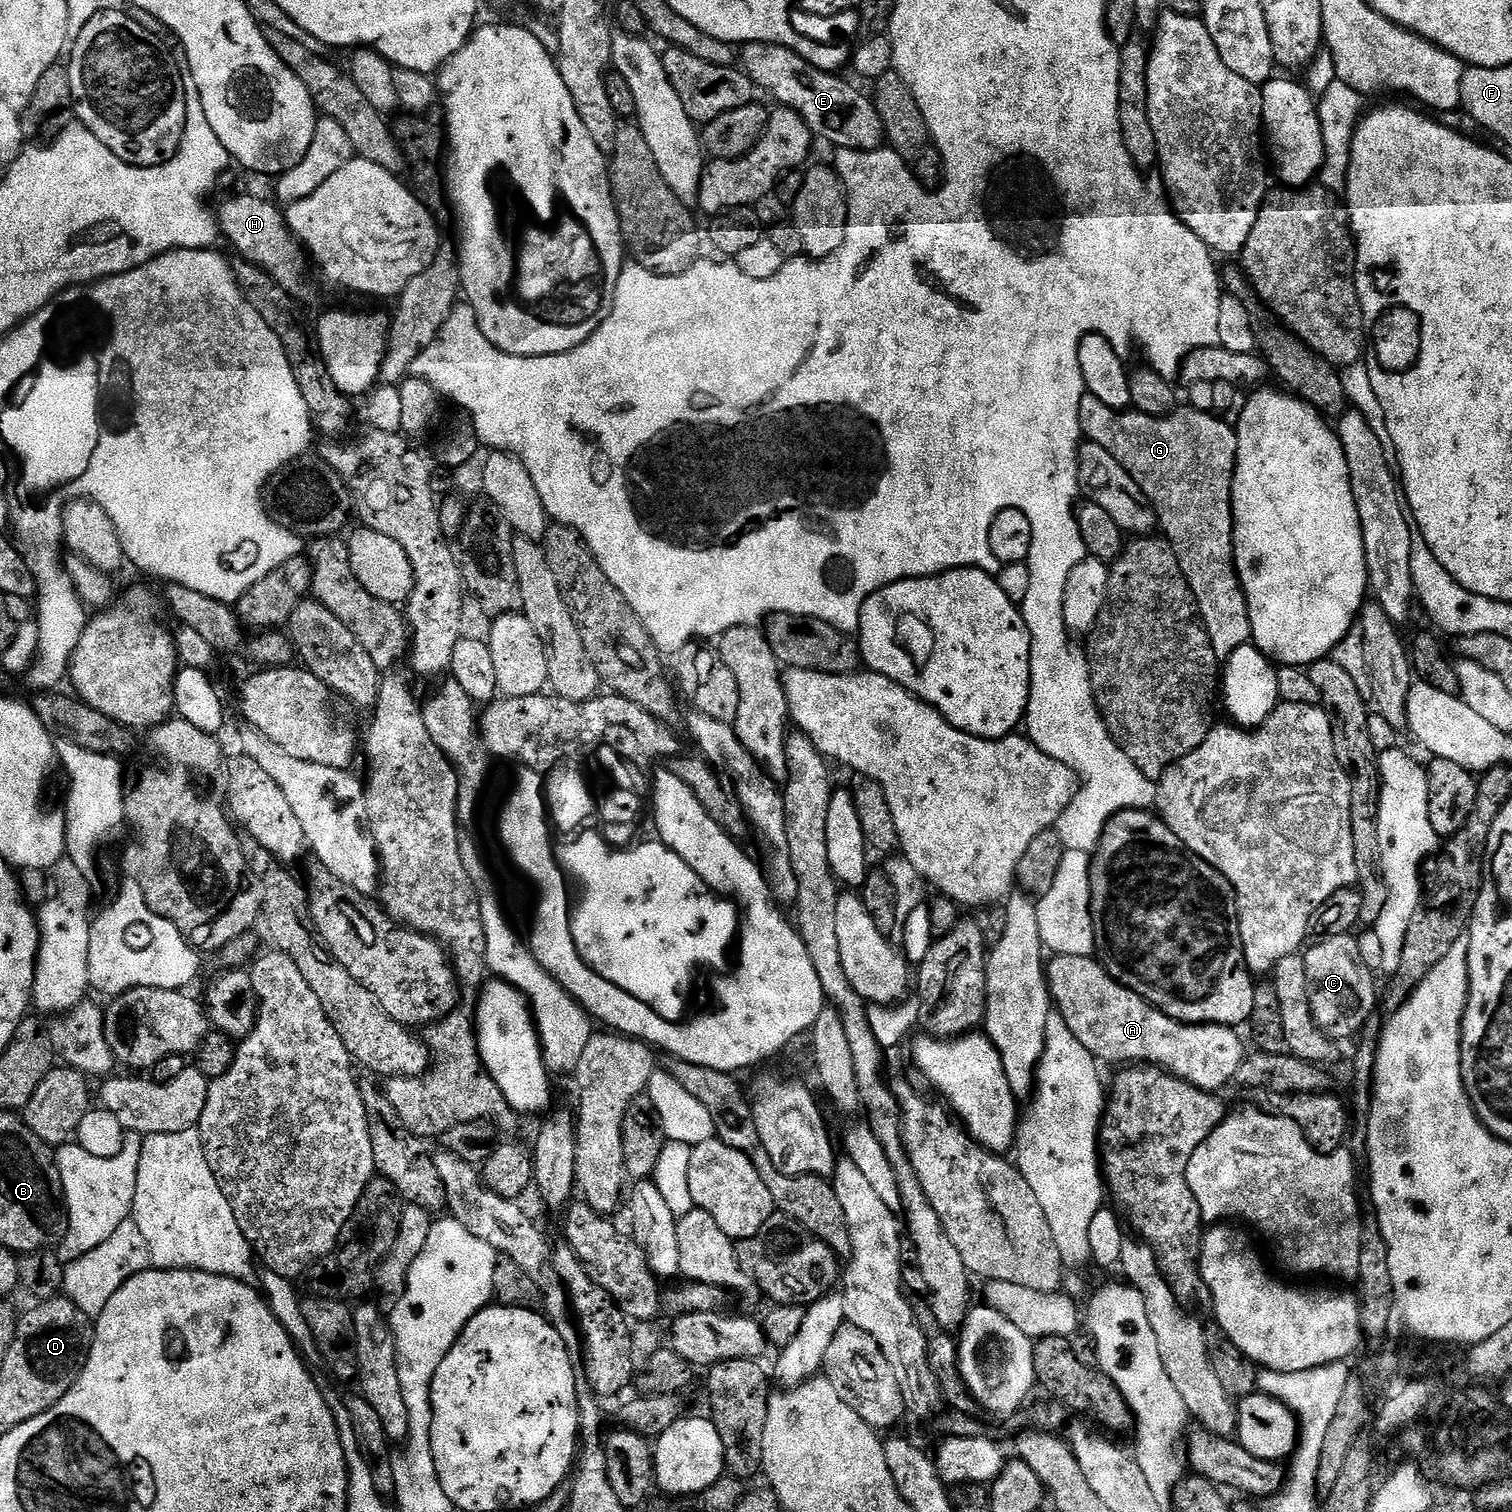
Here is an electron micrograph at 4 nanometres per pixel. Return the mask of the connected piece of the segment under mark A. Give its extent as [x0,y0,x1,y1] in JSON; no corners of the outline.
[1046,955,1246,1093]

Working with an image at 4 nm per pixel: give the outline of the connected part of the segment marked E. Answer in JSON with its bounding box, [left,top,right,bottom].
[738,44,885,152]

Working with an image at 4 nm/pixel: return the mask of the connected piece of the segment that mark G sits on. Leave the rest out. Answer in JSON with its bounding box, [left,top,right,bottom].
[1080,394,1252,662]

